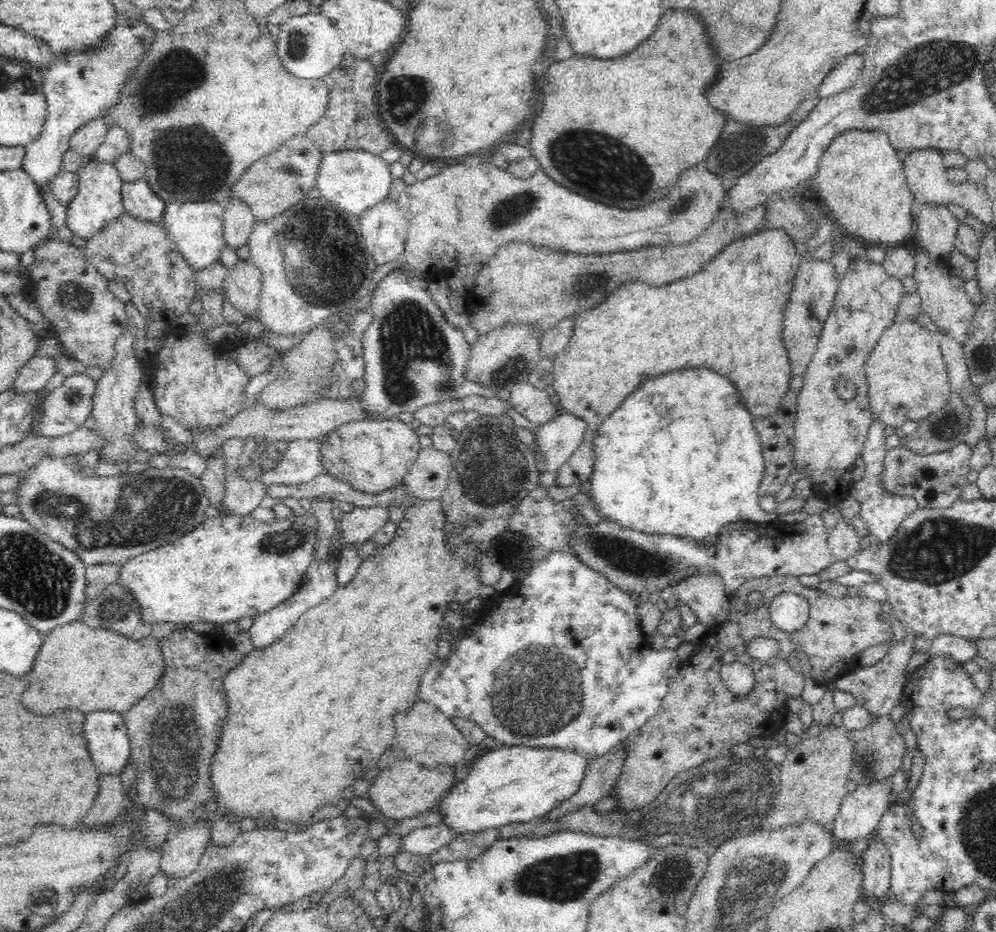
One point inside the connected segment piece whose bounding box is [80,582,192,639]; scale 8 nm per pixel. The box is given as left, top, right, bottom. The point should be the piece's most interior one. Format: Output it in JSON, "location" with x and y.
{"location":[115,609]}

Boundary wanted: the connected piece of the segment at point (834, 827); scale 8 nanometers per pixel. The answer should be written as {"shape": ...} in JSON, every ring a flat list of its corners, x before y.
{"shape":[[889,782,857,785,854,791,846,794,830,826,836,848,840,844,866,839,877,828,882,815,896,804]]}

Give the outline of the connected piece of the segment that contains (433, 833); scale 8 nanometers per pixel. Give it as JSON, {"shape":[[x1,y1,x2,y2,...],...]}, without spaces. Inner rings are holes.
{"shape":[[440,824,416,828,413,832,404,835,404,842,401,844,401,852,409,852,421,855,432,854,436,849,446,846,458,836,449,826]]}

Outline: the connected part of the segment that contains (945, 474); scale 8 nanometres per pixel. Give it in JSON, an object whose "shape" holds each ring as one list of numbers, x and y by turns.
{"shape":[[966,441,950,450,934,454,916,454,905,446,889,449,882,468,882,486,891,494,915,499,920,508,948,508,961,498,962,486,970,475,973,450]]}

